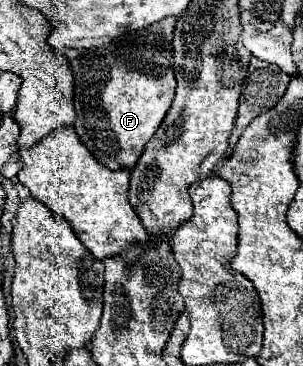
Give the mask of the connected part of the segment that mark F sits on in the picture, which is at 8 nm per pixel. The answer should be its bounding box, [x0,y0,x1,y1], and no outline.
[70,17,176,169]

